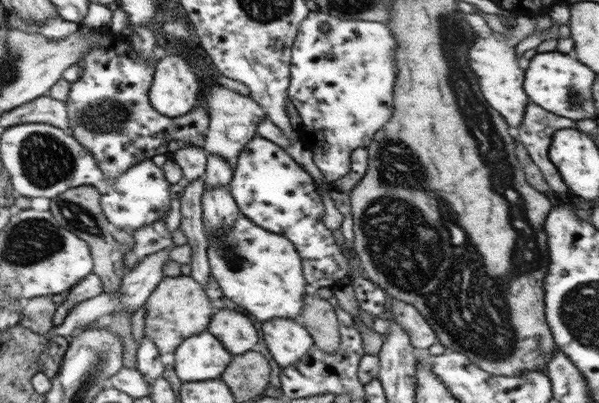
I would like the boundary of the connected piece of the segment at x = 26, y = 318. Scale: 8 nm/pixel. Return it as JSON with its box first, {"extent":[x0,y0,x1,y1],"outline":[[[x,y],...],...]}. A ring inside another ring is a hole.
{"extent":[19,296,57,335],"outline":[[[40,296],[25,300],[19,325],[38,335],[48,335],[54,327],[54,316],[57,304],[51,297]]]}

